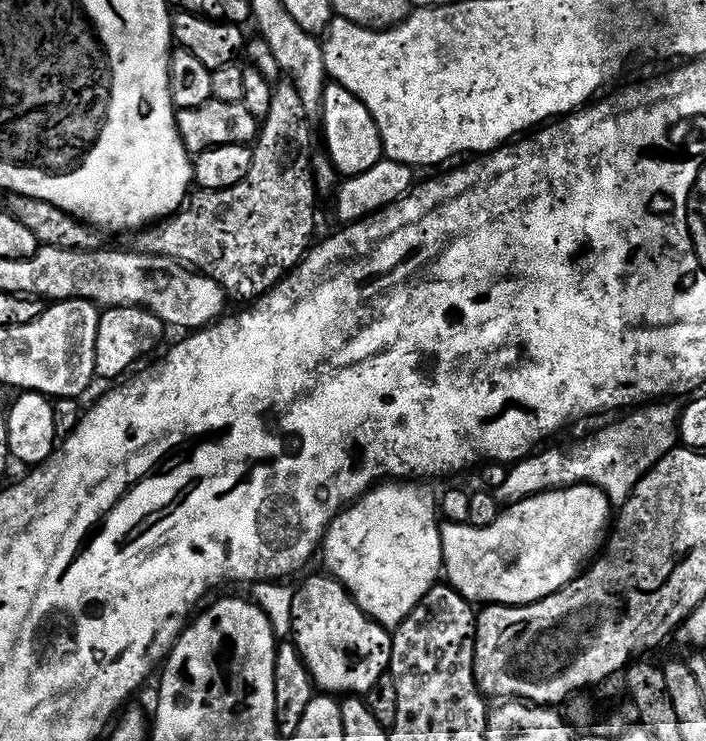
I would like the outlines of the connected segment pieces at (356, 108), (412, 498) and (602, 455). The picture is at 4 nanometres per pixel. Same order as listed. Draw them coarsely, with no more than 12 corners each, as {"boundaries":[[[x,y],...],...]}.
{"boundaries":[[[338,83],[324,89],[326,155],[341,177],[384,156],[370,110]],[[381,483],[324,533],[327,575],[400,627],[442,576],[438,500]],[[681,405],[629,413],[575,449],[517,461],[502,506],[592,484],[614,506],[679,443]]]}

